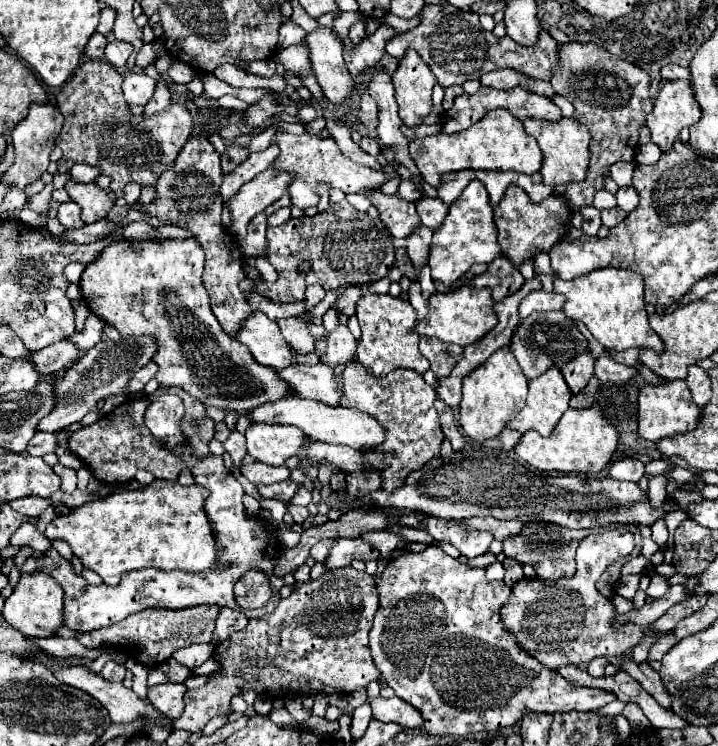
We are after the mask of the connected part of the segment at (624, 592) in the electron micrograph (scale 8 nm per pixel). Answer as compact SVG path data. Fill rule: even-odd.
M625 575L617 581L617 587L615 587L615 593L625 597L625 599L633 599L633 595L637 593L639 589L639 575Z

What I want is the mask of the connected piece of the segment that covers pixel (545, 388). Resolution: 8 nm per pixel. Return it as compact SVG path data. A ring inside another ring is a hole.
M549 367L543 375L529 381L527 405L517 413L517 417L507 425L519 433L539 431L549 437L557 421L569 409L569 387L557 367Z

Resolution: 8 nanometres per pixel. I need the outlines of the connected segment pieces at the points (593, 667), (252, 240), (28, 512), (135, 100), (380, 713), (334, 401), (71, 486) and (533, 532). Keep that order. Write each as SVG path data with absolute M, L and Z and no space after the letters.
M597 657L597 659L593 659L593 661L587 665L587 673L593 675L593 677L603 677L607 665L609 665L609 659L607 659L607 657Z
M259 213L259 215L255 215L255 217L251 219L247 237L241 241L241 251L243 251L243 255L267 257L265 231L267 231L267 215L265 215L265 213Z
M15 499L13 503L9 503L17 513L25 515L25 517L39 517L49 505L49 499Z
M125 73L125 79L121 83L123 95L127 105L147 105L155 91L155 79L151 79L145 73Z
M375 697L375 699L369 699L369 705L373 711L373 719L377 721L397 723L405 729L419 729L423 725L421 713L399 697L391 697L391 699Z
M299 365L285 367L279 371L279 377L289 385L291 395L317 399L325 405L339 405L341 399L341 383L331 375L331 367L317 365Z
M57 463L53 469L61 477L61 491L63 493L73 493L77 489L77 471L73 471L73 469L69 469L61 463Z
M531 523L521 535L509 537L503 541L503 553L507 557L517 559L519 563L527 563L535 569L539 579L561 579L563 575L573 575L575 571L575 549L581 539L585 539L585 531L571 531L565 527L557 525L547 525L547 523Z

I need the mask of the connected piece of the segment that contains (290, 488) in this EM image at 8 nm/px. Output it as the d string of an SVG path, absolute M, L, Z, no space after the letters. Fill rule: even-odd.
M281 481L281 483L273 483L273 485L257 485L257 491L265 499L279 499L279 501L287 503L295 495L297 483Z

